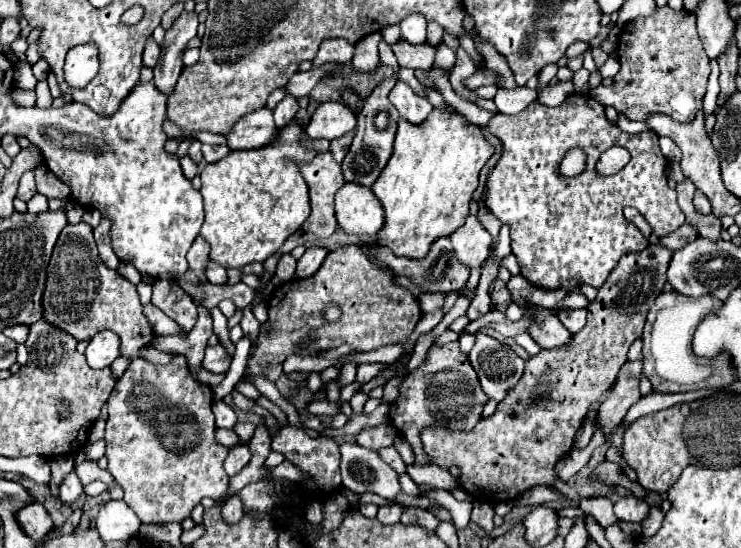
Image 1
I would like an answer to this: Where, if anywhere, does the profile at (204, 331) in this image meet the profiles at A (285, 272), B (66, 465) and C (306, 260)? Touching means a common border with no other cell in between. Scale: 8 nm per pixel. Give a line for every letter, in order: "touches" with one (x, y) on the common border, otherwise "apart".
A: apart
B: apart
C: apart

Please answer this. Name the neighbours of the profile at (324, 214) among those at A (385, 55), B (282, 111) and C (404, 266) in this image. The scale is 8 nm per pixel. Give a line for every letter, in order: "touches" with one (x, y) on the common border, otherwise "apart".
A: touches (342, 172)
B: apart
C: apart

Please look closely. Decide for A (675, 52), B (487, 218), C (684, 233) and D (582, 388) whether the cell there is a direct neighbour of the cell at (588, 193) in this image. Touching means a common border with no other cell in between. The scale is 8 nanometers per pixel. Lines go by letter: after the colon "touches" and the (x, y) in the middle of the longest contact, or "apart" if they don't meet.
A: touches (596, 100)
B: touches (492, 212)
C: touches (673, 231)
D: touches (619, 259)

